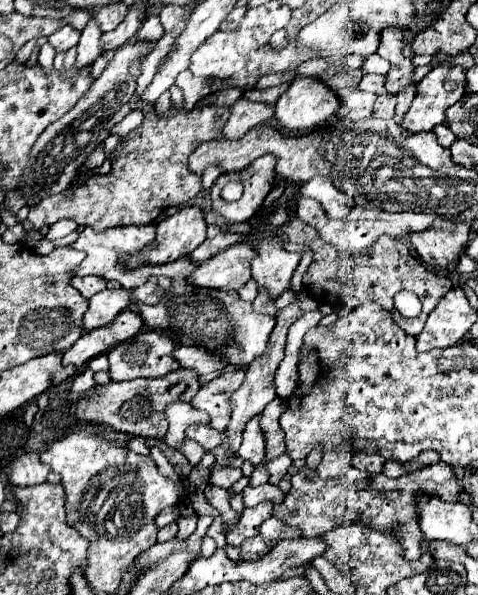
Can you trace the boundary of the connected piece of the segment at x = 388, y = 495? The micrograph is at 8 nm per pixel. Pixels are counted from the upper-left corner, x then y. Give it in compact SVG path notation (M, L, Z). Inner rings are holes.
M435 463L421 471L401 475L397 479L385 477L383 473L373 475L367 471L359 471L353 465L349 471L343 471L337 479L323 481L309 467L299 469L297 475L291 477L291 489L285 495L285 501L275 505L275 513L287 525L299 527L303 537L325 535L333 527L361 521L375 531L385 531L387 535L403 537L403 557L415 561L421 555L419 543L423 541L421 529L417 527L417 495L427 493L441 497L443 501L457 503L461 495L461 483L447 463Z

